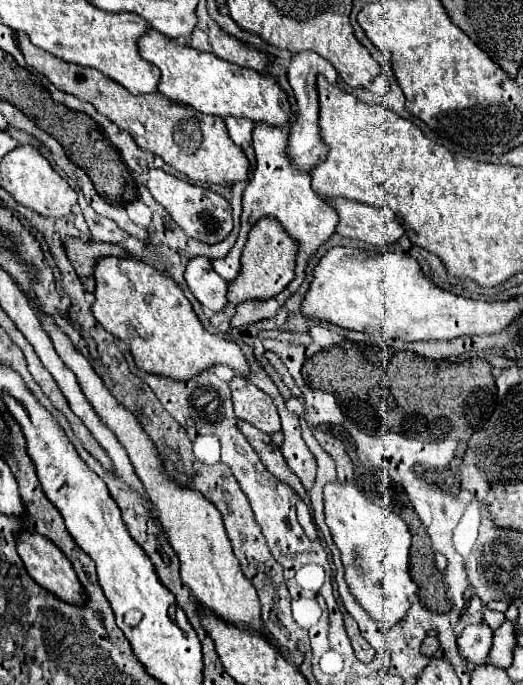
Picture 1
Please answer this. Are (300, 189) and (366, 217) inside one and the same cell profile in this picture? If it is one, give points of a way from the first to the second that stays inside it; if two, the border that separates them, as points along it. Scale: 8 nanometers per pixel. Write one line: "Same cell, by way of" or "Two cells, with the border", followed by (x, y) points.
Two cells, with the border (329, 202), (329, 204), (336, 210), (336, 213), (338, 213), (339, 217), (338, 225), (336, 225), (336, 232)

